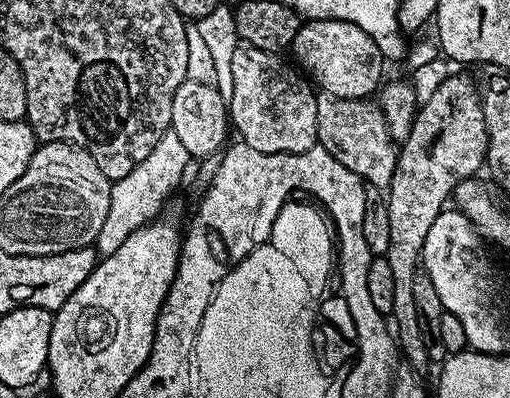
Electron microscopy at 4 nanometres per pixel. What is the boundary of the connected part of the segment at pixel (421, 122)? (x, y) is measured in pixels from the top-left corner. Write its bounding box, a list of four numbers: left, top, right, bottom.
[384,74,489,372]

